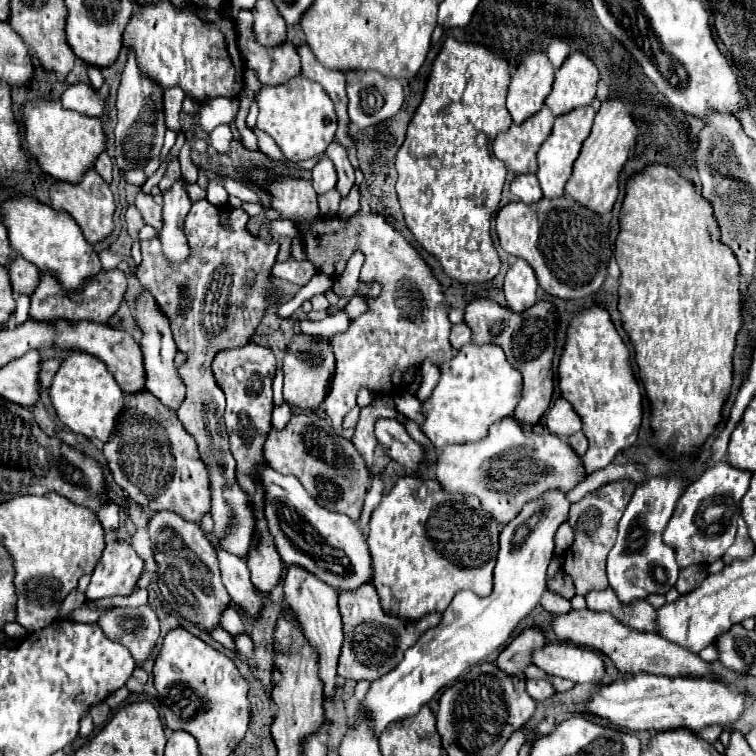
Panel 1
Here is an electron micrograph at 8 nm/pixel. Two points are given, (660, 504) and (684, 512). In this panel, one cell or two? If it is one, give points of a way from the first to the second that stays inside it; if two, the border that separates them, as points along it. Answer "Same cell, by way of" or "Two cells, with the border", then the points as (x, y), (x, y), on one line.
Two cells, with the border (680, 568), (676, 561), (675, 551), (663, 542), (662, 535), (673, 515), (676, 503), (678, 503), (679, 498), (682, 496), (682, 491), (687, 487)

